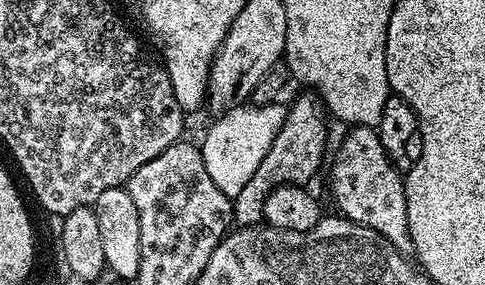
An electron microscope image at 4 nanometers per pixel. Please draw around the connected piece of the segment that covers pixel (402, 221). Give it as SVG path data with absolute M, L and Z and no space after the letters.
M350 127L329 168L329 192L338 213L359 226L375 230L398 250L410 247L407 200L402 173L390 162L376 128Z

